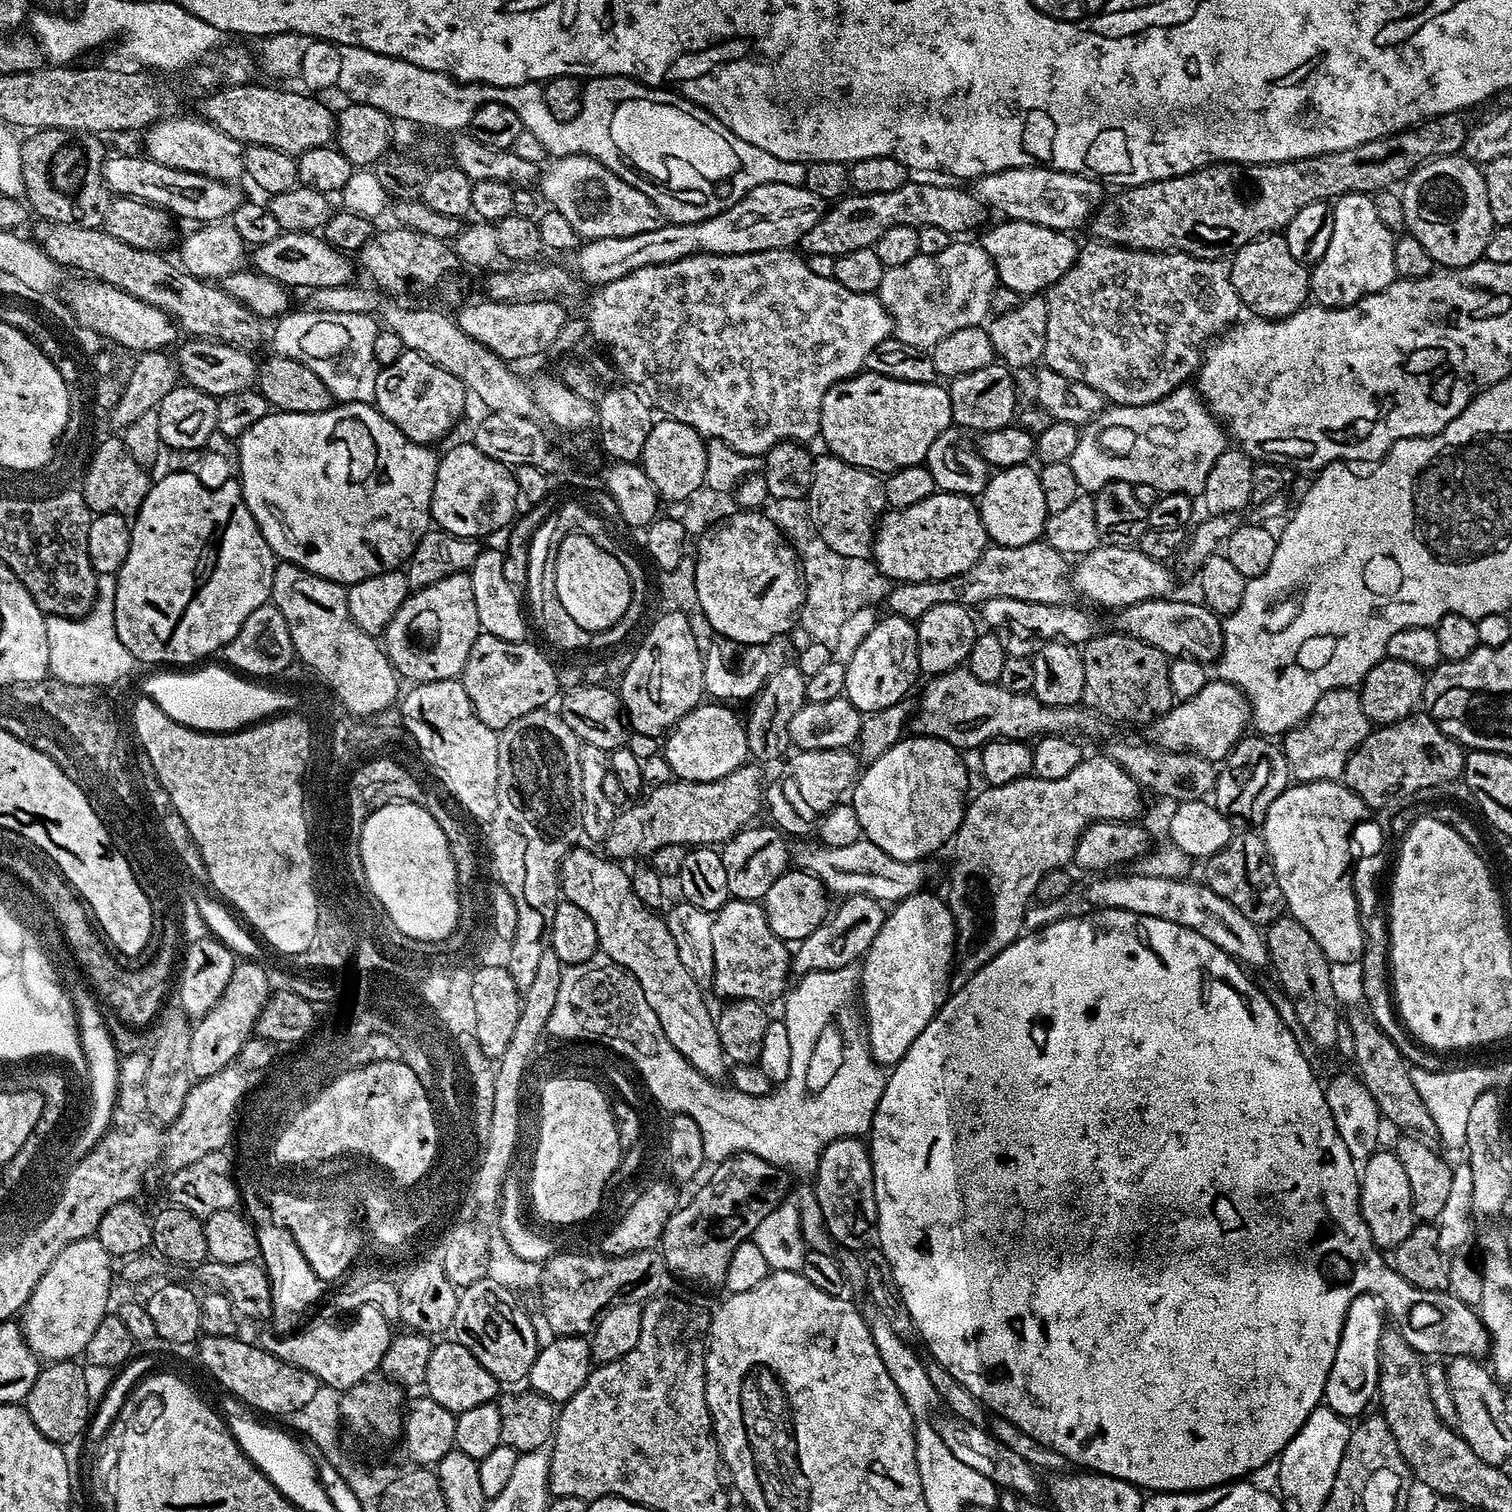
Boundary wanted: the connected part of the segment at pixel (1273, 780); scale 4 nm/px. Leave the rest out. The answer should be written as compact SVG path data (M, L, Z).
M1248 734L1236 743L1219 765L1216 785L1212 787L1210 796L1223 816L1237 821L1249 820L1252 823L1249 825L1260 826L1264 823L1266 810L1270 810L1270 802L1289 787L1290 773L1283 747L1263 735Z

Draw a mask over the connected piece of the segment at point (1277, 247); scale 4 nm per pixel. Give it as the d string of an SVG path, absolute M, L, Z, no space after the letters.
M1269 234L1246 242L1246 246L1234 253L1230 263L1234 290L1241 305L1247 311L1249 308L1253 317L1274 320L1289 316L1309 303L1309 269L1302 262L1298 262L1298 258L1291 256L1290 246L1286 246L1283 235Z

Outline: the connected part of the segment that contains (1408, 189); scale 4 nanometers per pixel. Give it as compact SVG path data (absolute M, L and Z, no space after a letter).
M1463 155L1429 160L1428 163L1415 168L1402 184L1402 210L1406 210L1404 227L1407 235L1418 238L1426 254L1430 254L1432 261L1441 269L1465 268L1483 257L1486 242L1490 242L1490 234L1494 227L1490 214L1490 198L1486 198L1483 171L1464 159Z

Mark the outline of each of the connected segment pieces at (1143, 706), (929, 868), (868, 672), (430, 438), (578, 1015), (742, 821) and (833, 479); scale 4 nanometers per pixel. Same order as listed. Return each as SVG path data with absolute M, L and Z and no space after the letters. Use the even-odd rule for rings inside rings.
M1109 631L1101 634L1083 645L1082 655L1086 670L1086 686L1084 687L1083 707L1096 712L1109 722L1117 720L1120 724L1151 725L1153 720L1164 716L1174 703L1170 690L1170 674L1168 673L1169 657L1145 640L1126 636L1119 632Z
M800 838L789 845L789 863L797 871L806 871L818 877L829 893L836 893L842 898L859 895L873 897L882 904L896 904L921 891L934 872L932 862L927 859L902 862L863 838L840 847L830 847L816 840L806 841L810 840Z
M891 614L877 619L874 630L866 634L862 646L854 650L854 658L845 664L846 686L844 695L861 714L894 706L909 695L916 676L921 675L918 662L918 638L916 625L911 620Z
M406 350L397 360L390 362L390 366L380 368L376 373L374 406L385 418L394 422L394 426L398 426L406 438L419 444L432 446L435 445L435 440L442 439L463 418L468 400L470 401L470 393L462 381L454 378L450 370L442 370L442 366L430 362L430 358L422 358L422 354L417 352Z
M603 954L591 956L589 960L581 964L567 965L567 967L563 969L561 981L558 985L557 998L555 999L553 1010L550 1012L546 1032L548 1036L552 1035L557 1041L562 1038L568 1038L570 1034L594 1034L601 1040L615 1042L616 1048L621 1048L628 1056L632 1056L632 1060L635 1064L640 1064L640 1069L642 1070L641 1074L648 1075L648 1084L655 1090L656 1096L661 1096L662 1099L664 1099L664 1103L660 1108L663 1109L665 1113L686 1114L690 1118L694 1118L694 1122L698 1122L698 1130L702 1130L702 1150L704 1151L705 1161L719 1162L726 1159L728 1156L732 1156L735 1152L749 1152L750 1154L758 1154L758 1158L770 1162L776 1168L787 1170L789 1173L800 1172L803 1168L812 1170L815 1169L816 1162L819 1160L822 1150L826 1146L830 1146L830 1142L834 1142L835 1140L847 1140L849 1138L860 1138L871 1129L876 1107L882 1098L886 1072L881 1065L877 1064L875 1058L873 1058L872 1049L868 1046L868 1037L865 1029L861 1027L862 1016L858 1011L858 989L860 987L859 971L857 971L855 967L851 967L839 968L838 970L826 970L825 972L805 972L797 980L800 981L798 981L793 988L791 985L790 991L782 1000L782 1003L784 1003L782 1019L787 1032L790 1033L790 1074L775 1090L769 1092L766 1096L742 1094L731 1086L720 1088L724 1086L721 1086L715 1080L707 1080L701 1072L694 1070L694 1066L690 1066L690 1062L686 1062L686 1058L682 1058L682 1054L678 1054L678 1050L674 1050L674 1046L670 1046L666 1034L662 1034L662 1026L658 1022L658 1014L654 1014L650 1010L650 1002L645 1002L645 1000L640 997L642 986L638 986L638 982L627 970L622 966L618 966L609 956Z
M745 762L717 780L690 782L673 778L669 784L651 789L643 798L617 811L610 830L604 835L603 851L613 860L625 862L631 856L651 857L662 846L723 845L749 827L755 821L752 819L762 812L762 783L755 767L759 768L755 763Z
M823 455L812 461L812 481L806 497L810 518L830 550L848 558L869 558L877 523L886 511L883 479L837 456Z

